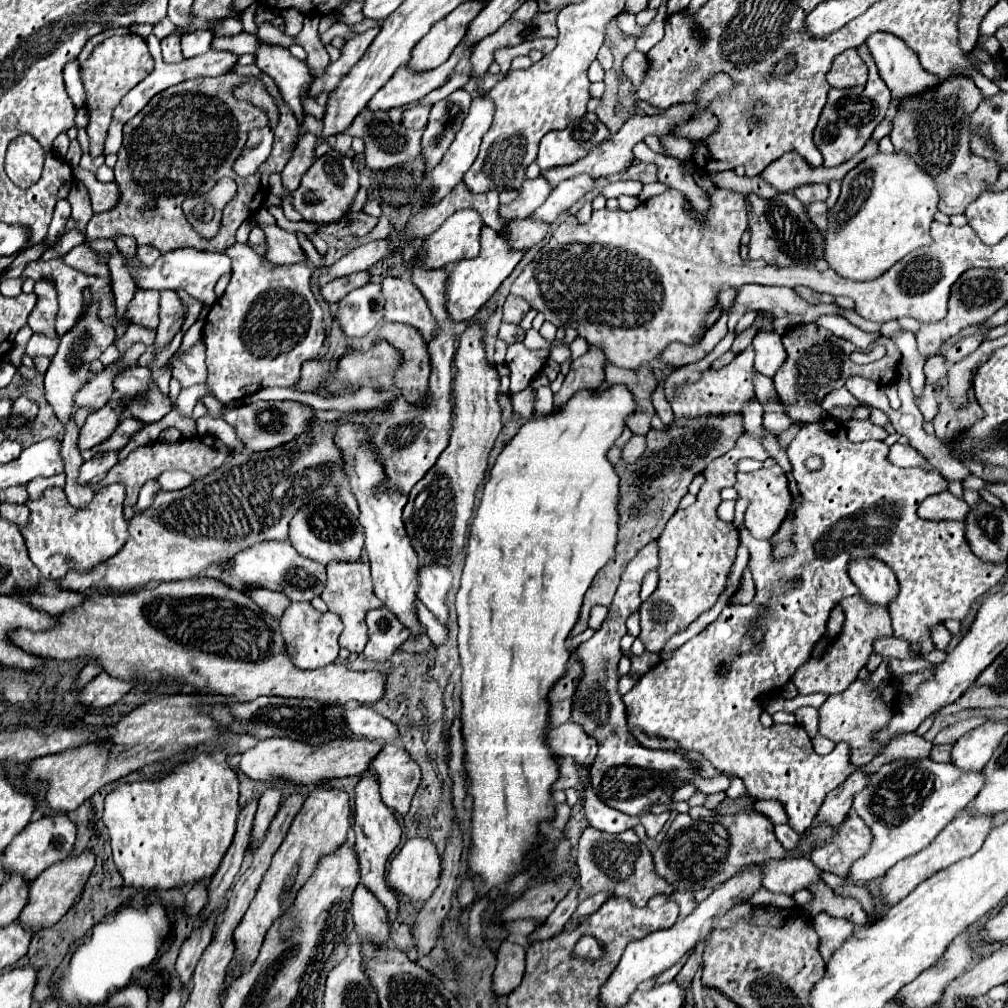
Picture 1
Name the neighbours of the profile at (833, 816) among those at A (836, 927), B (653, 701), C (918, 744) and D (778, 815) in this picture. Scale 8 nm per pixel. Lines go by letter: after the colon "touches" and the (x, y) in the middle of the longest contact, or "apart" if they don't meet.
A: apart
B: touches (828, 793)
C: touches (862, 771)
D: apart

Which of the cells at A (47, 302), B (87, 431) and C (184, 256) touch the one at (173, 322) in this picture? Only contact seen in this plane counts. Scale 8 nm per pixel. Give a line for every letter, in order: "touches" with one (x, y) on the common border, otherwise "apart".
A: apart
B: apart
C: touches (167, 288)

